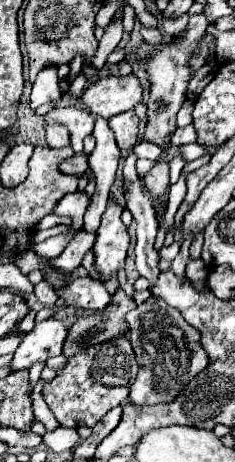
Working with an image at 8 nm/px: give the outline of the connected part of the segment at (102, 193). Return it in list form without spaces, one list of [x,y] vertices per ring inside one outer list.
[[[98,118],[94,126],[94,138],[96,138],[96,150],[88,156],[90,172],[96,178],[96,192],[92,196],[92,204],[88,206],[84,214],[84,232],[94,232],[100,226],[100,216],[106,210],[110,188],[116,178],[118,160],[120,160],[120,148],[116,146],[114,132],[110,130],[108,122]]]

